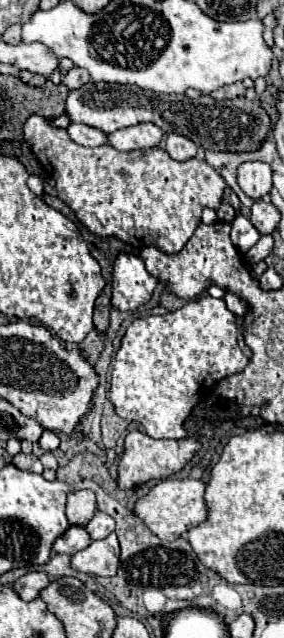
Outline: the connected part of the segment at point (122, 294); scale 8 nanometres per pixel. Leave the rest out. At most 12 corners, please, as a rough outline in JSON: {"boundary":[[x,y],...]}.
{"boundary":[[119,254],[113,264],[113,306],[145,304],[157,278],[139,256]]}

